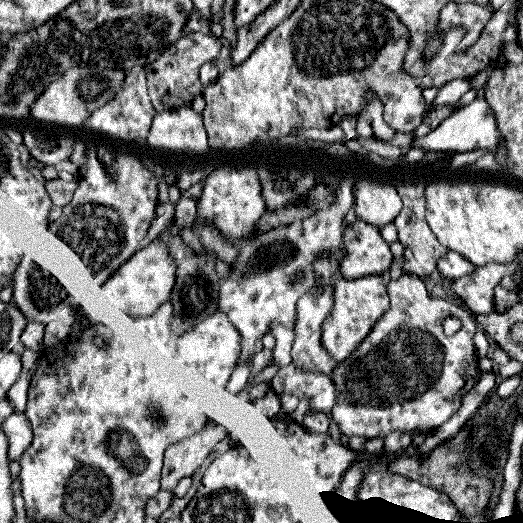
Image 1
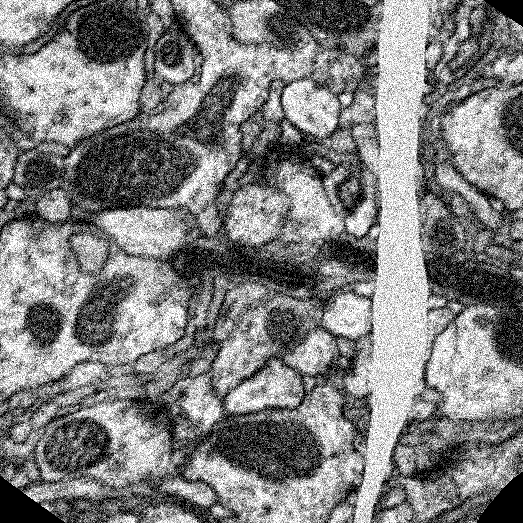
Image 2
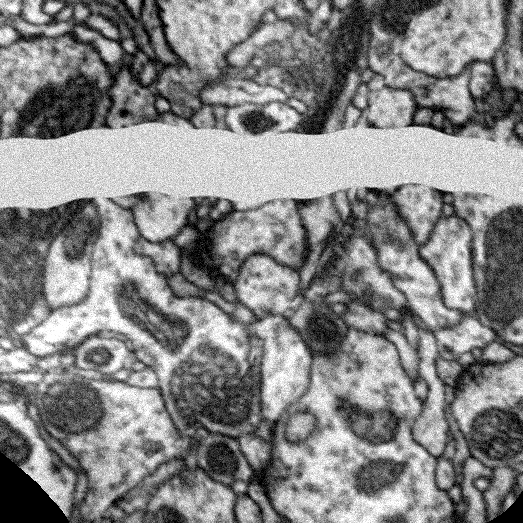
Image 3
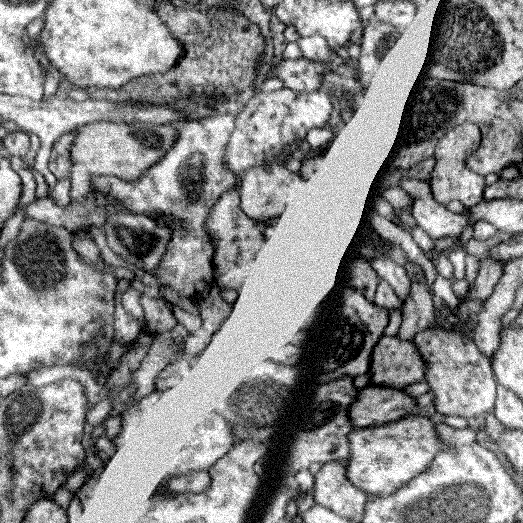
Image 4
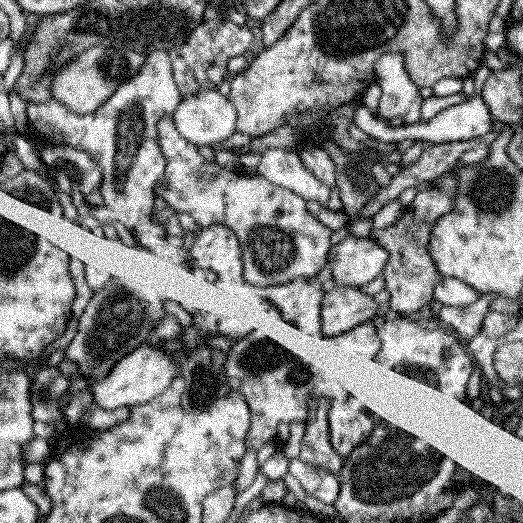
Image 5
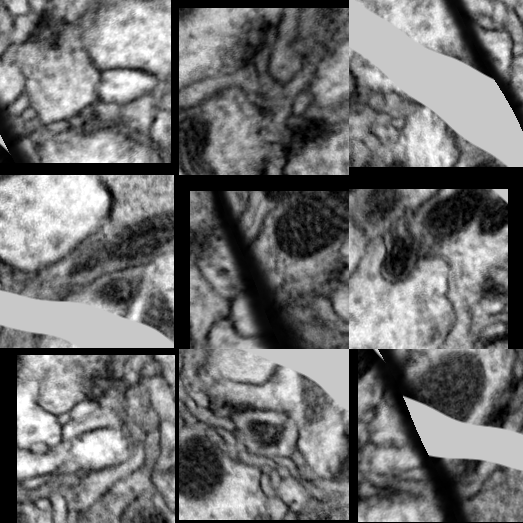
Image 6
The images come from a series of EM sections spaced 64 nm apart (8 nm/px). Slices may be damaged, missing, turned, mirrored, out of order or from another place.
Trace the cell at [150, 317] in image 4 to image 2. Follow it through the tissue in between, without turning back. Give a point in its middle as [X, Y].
[151, 96]

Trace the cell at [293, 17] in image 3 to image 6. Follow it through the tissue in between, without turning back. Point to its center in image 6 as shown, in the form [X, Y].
[35, 426]

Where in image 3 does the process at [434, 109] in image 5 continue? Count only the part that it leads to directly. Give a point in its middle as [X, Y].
[325, 10]

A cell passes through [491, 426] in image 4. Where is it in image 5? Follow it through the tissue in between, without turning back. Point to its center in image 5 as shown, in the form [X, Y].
[467, 321]

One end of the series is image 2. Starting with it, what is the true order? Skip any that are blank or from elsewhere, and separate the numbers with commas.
2, 3, 1, 5, 6, 4

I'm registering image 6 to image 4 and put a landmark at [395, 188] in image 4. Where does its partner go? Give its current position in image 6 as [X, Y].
[309, 294]

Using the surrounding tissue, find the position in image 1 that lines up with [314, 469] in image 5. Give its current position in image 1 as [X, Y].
[309, 378]

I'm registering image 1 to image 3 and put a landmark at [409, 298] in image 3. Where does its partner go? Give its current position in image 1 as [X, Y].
[297, 311]

